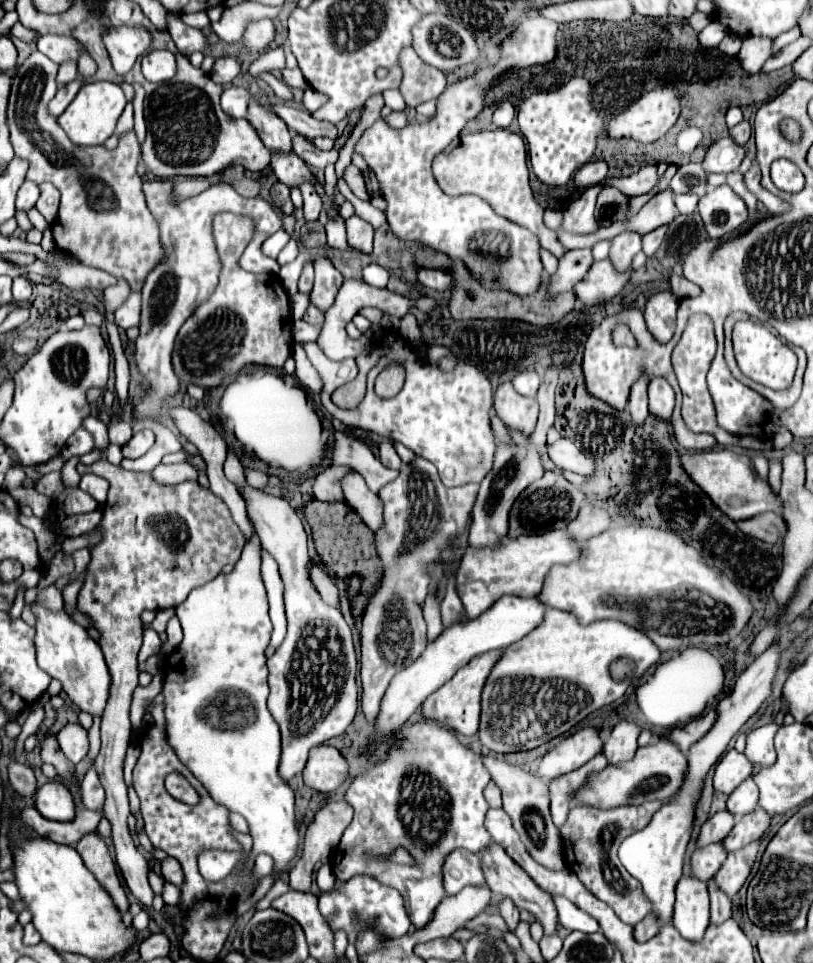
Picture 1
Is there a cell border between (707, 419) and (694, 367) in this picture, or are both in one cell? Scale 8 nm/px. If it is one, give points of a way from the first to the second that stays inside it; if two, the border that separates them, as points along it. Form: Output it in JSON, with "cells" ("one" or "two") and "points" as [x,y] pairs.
{"cells":"one","points":[[689,388]]}

